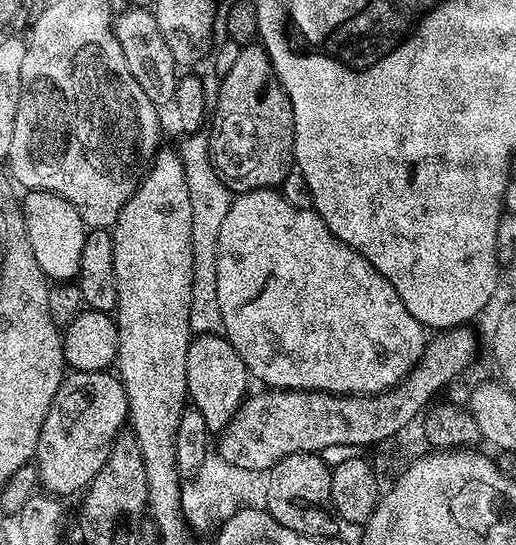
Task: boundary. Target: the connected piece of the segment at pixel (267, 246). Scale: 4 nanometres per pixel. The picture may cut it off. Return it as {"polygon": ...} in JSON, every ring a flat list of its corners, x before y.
{"polygon":[[276,188,252,189,238,193,231,203,231,211,223,215,223,228,219,230,219,251,215,284,219,287,219,315,223,315,223,336,235,347,239,359,243,359,250,378,262,381,269,389,314,389,324,393,379,393,397,385,407,376,427,344,426,330,417,322,415,315,403,307,399,291,391,287,379,271,363,255,359,255,347,243,343,243,323,223,323,219,313,209,291,207,285,196]]}

